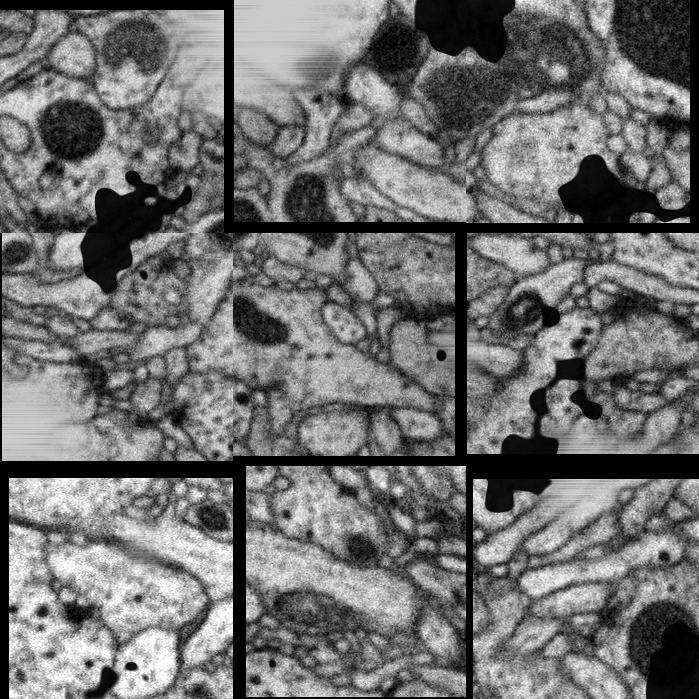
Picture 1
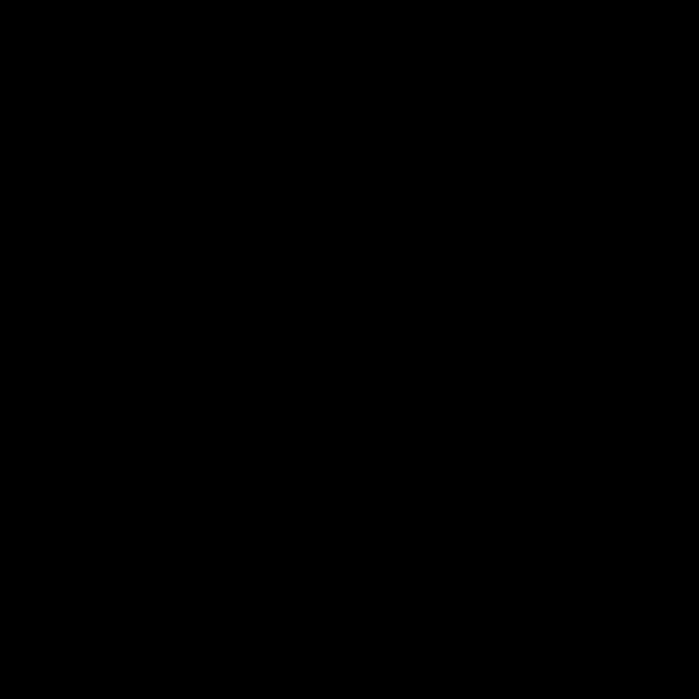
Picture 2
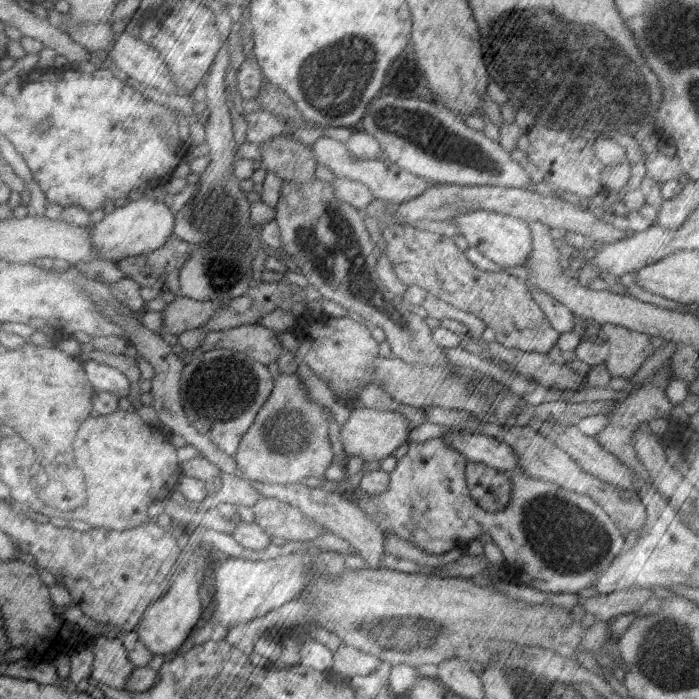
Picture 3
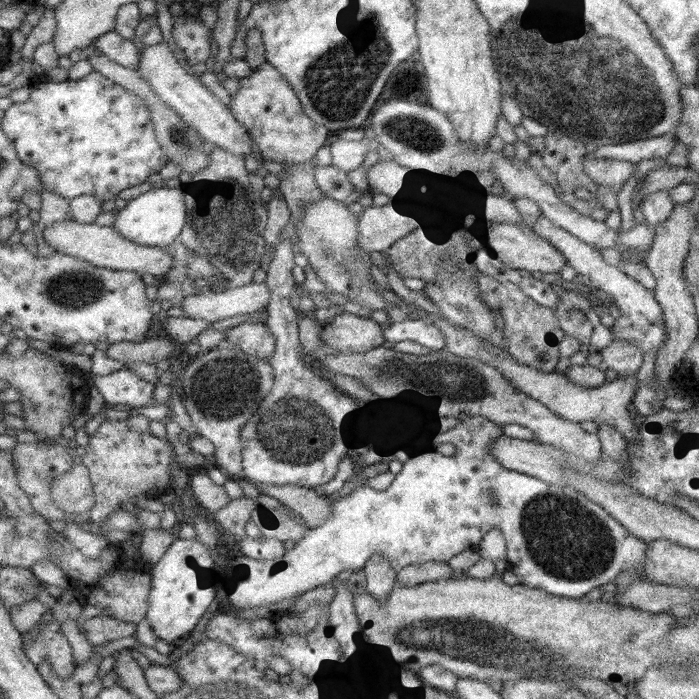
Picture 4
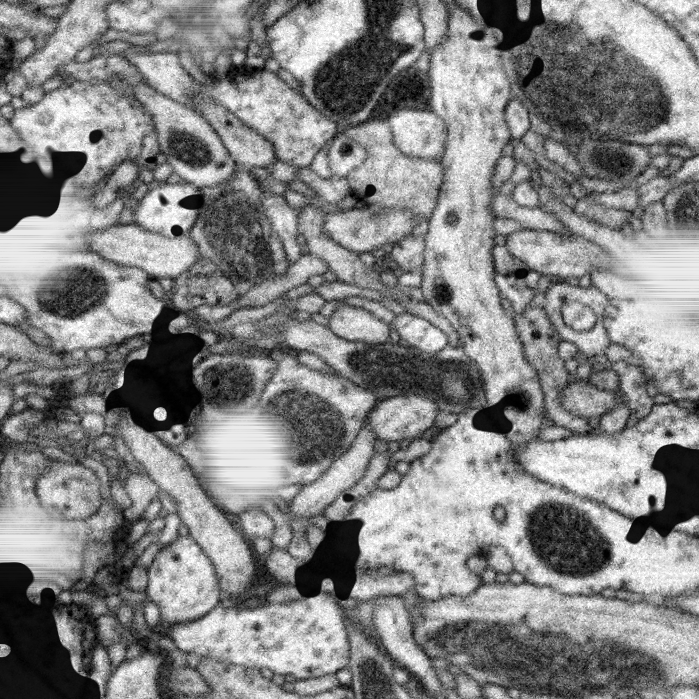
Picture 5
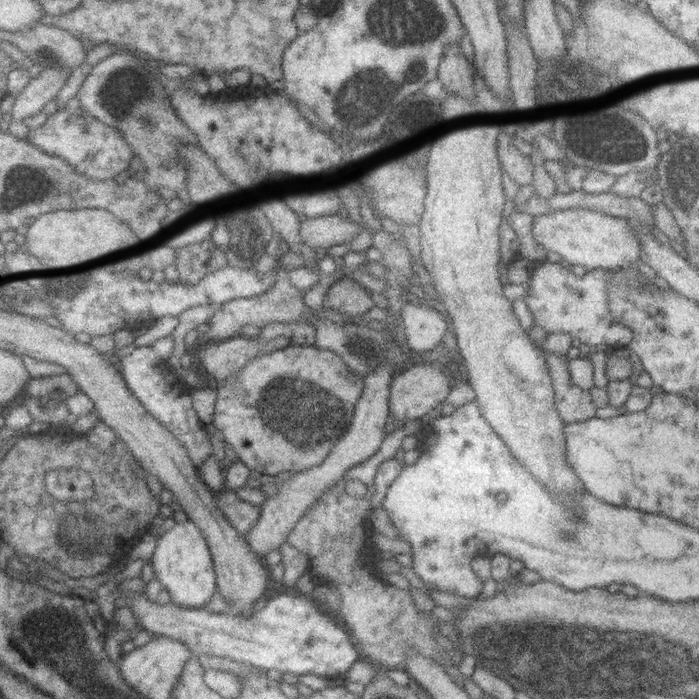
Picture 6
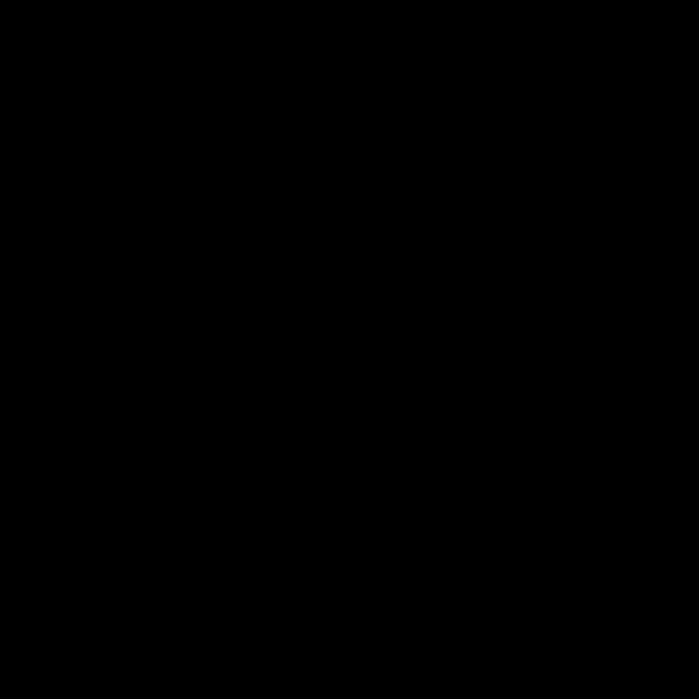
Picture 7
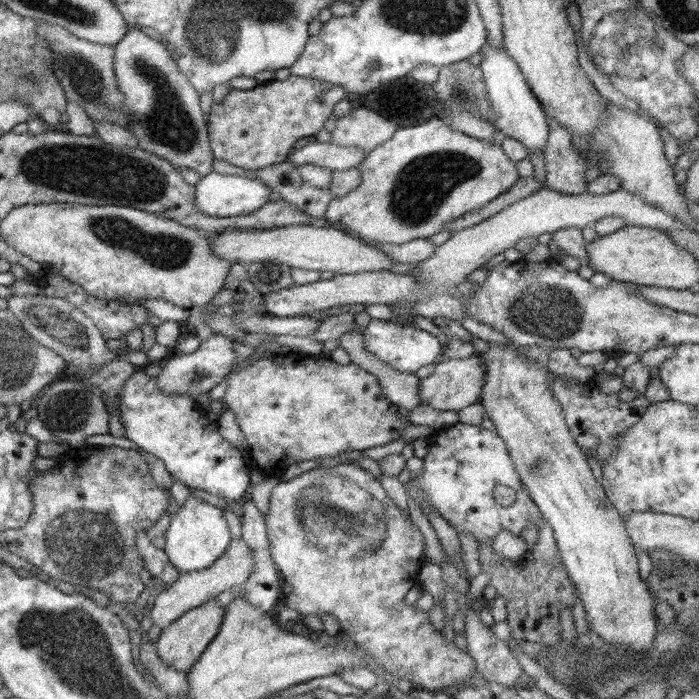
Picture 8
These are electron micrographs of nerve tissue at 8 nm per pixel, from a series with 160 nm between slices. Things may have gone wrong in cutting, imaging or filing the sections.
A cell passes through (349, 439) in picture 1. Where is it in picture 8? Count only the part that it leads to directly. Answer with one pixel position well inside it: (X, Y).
(455, 384)

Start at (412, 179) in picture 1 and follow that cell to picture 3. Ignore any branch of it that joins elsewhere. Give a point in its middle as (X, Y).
(504, 240)

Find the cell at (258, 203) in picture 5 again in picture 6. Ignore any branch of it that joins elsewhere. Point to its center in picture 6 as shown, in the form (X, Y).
(239, 228)

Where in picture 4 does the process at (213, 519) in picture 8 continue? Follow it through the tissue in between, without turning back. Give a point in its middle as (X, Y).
(181, 588)

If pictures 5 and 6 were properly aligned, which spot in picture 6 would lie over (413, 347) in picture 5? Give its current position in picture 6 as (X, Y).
(409, 332)

